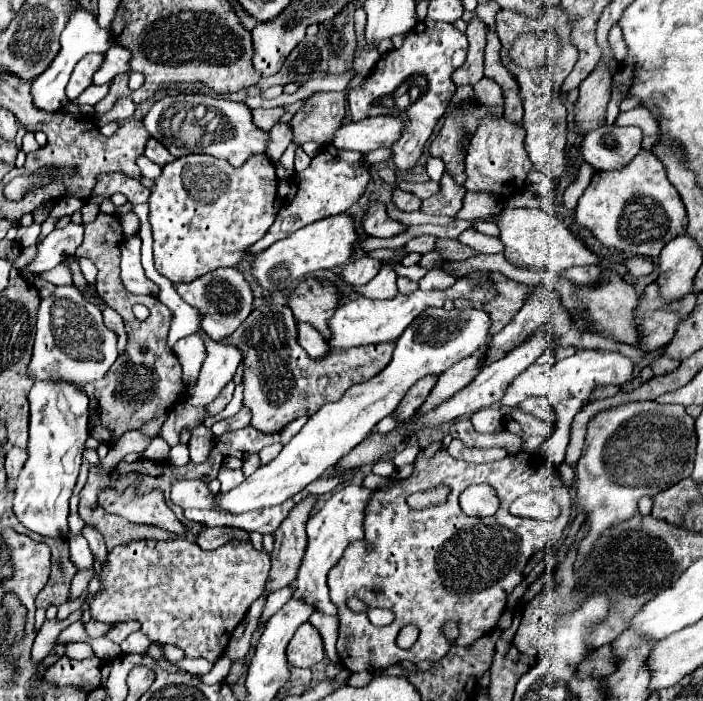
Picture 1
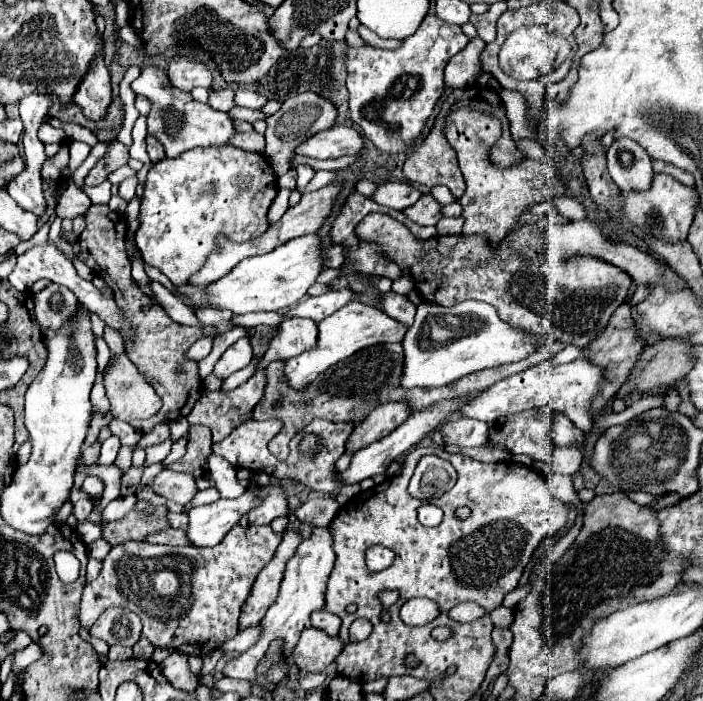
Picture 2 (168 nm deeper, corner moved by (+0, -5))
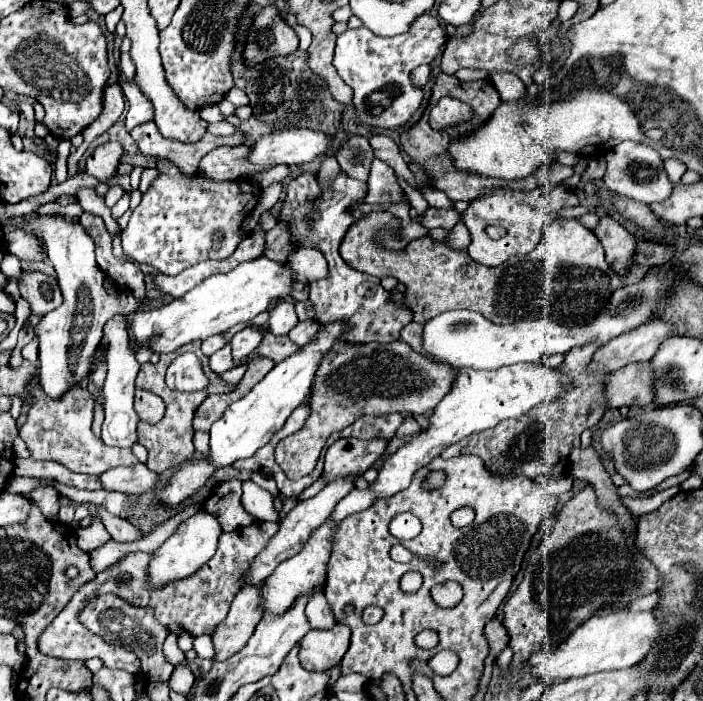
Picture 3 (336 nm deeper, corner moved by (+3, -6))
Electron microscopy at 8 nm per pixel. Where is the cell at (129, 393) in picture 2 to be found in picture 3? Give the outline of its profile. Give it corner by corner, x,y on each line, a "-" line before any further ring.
136,388
134,410
140,420
144,420
148,424
156,424
164,416
164,402
156,394
142,390
142,388

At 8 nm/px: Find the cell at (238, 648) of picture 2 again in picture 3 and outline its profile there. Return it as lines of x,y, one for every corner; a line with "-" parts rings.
198,636
198,638
194,638
194,650
196,650
196,654
198,654
198,658
208,658
208,660
212,660
214,658
214,646
212,646
212,638
210,636

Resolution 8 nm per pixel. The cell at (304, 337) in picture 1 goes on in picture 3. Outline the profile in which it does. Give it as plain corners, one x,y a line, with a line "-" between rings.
280,302
278,306
274,306
274,310
270,314
270,320
268,320
268,326
270,326
272,334
276,334
276,336
288,336
290,330
296,324
298,324
298,316
294,312
294,304

